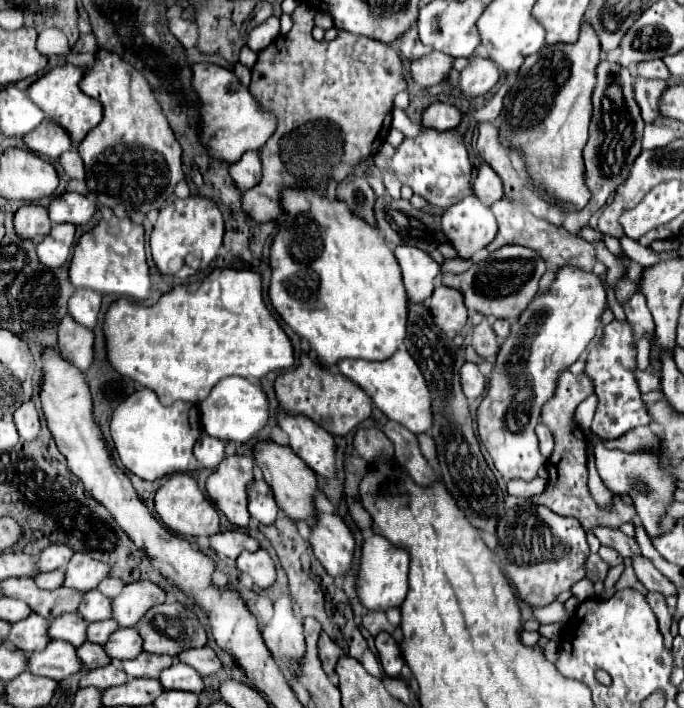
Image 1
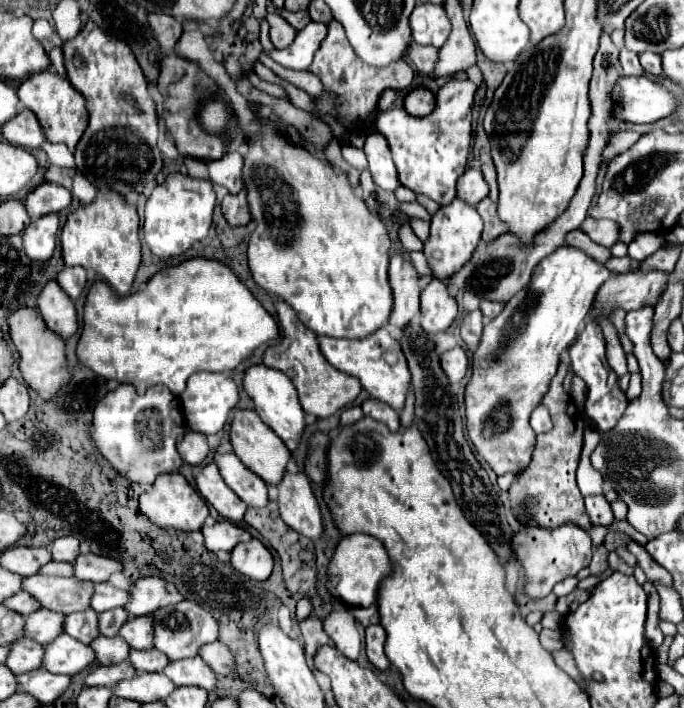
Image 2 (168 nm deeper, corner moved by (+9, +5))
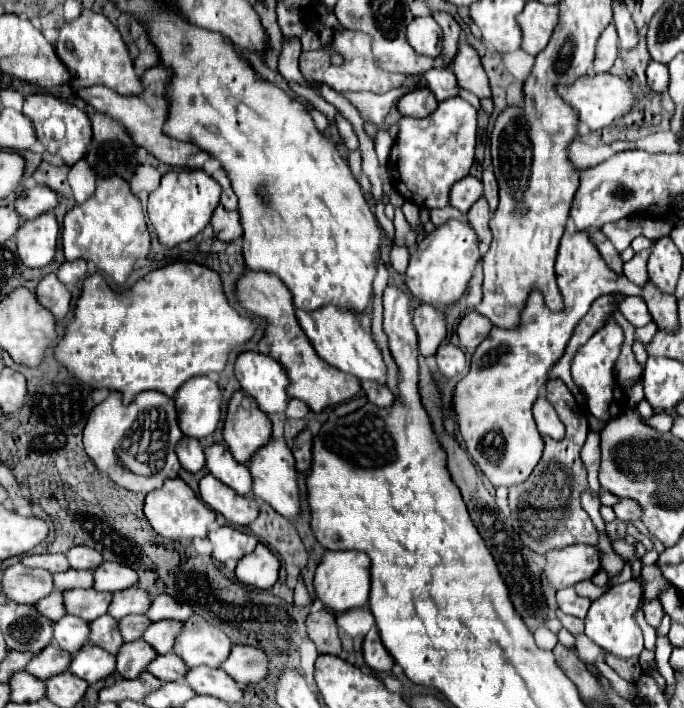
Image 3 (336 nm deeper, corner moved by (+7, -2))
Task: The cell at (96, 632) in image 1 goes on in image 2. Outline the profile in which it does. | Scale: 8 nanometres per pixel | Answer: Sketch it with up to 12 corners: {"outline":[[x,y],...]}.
{"outline":[[123,607],[99,615],[101,635],[115,637],[129,621]]}

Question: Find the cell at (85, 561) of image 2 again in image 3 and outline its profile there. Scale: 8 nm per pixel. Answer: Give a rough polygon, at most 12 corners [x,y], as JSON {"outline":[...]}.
{"outline":[[117,562],[93,570],[93,588],[107,592],[137,584],[137,572]]}

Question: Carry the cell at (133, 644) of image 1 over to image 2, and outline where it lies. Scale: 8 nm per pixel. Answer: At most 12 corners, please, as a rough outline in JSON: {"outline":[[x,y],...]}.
{"outline":[[149,615],[133,617],[121,627],[121,637],[133,649],[153,649]]}

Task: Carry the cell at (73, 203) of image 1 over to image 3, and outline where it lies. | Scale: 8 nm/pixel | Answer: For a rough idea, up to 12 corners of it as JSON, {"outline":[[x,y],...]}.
{"outline":[[37,184],[15,202],[21,220],[33,220],[59,206],[49,186]]}

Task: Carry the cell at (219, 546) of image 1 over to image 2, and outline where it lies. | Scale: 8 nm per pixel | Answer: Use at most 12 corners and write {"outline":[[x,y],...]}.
{"outline":[[231,521],[203,525],[205,547],[231,551],[251,535]]}

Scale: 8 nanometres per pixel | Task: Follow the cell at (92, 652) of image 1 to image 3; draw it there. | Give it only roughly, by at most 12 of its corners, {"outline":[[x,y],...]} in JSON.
{"outline":[[143,640],[127,642],[115,654],[115,670],[135,678],[155,658]]}

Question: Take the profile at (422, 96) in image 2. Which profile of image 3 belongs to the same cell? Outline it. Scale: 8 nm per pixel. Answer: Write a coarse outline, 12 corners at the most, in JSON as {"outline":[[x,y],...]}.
{"outline":[[429,88],[397,102],[401,116],[427,118],[437,100]]}

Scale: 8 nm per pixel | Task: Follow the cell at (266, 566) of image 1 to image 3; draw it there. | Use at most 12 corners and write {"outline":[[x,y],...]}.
{"outline":[[259,544],[237,562],[235,574],[247,586],[271,588],[279,560]]}

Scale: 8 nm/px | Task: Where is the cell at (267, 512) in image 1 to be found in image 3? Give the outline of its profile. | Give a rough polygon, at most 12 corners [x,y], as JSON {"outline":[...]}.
{"outline":[[221,444],[205,450],[207,468],[237,494],[251,496],[253,476]]}

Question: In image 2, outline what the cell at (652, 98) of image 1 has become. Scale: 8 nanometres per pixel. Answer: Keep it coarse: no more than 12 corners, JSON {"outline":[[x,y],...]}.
{"outline":[[621,47],[623,75],[643,75],[639,55]]}

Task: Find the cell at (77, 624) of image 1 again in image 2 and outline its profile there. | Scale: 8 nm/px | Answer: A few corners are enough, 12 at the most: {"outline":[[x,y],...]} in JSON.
{"outline":[[69,613],[65,633],[91,643],[99,633],[99,613]]}

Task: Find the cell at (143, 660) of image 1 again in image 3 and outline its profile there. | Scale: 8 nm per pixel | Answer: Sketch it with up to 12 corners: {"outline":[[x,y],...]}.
{"outline":[[175,654],[157,656],[147,670],[163,682],[183,682],[185,664]]}

